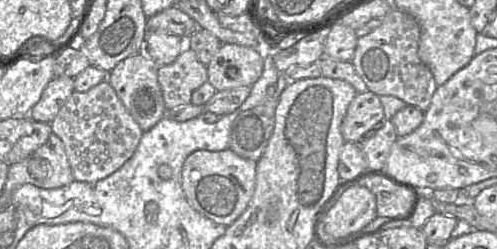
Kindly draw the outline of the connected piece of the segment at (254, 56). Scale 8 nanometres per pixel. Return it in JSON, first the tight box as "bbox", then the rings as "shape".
{"bbox":[207,44,263,91],"shape":[[[222,44],[207,65],[208,81],[216,91],[252,86],[263,72],[263,58],[257,50],[237,44]]]}

